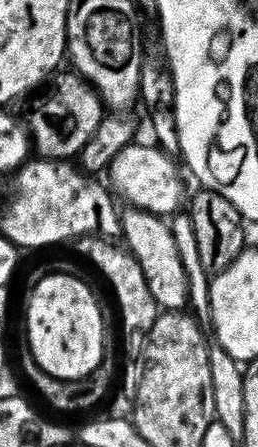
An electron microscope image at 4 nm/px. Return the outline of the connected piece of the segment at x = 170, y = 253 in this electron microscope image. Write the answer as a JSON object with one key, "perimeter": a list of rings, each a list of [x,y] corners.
{"perimeter":[[[127,207],[121,213],[121,237],[128,253],[135,256],[141,267],[145,283],[159,304],[160,310],[186,310],[187,306],[187,269],[183,266],[183,257],[179,254],[179,241],[175,233],[166,225],[164,218],[147,209]]]}

